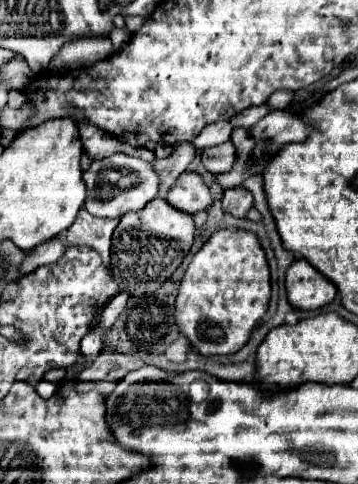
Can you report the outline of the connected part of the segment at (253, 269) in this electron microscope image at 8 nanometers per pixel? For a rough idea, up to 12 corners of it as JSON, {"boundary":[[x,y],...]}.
{"boundary":[[218,229],[176,321],[200,355],[236,353],[266,315],[256,233]]}

